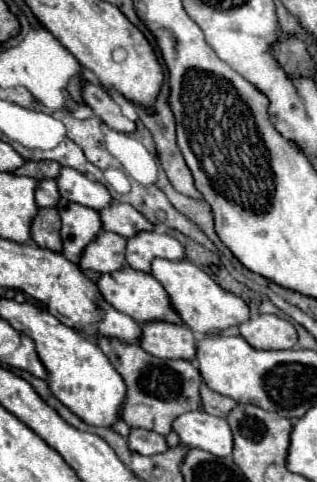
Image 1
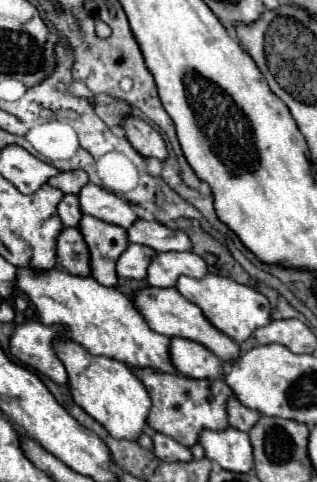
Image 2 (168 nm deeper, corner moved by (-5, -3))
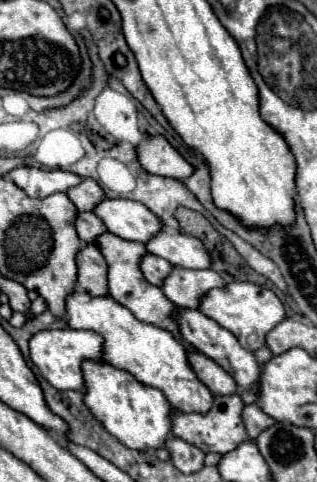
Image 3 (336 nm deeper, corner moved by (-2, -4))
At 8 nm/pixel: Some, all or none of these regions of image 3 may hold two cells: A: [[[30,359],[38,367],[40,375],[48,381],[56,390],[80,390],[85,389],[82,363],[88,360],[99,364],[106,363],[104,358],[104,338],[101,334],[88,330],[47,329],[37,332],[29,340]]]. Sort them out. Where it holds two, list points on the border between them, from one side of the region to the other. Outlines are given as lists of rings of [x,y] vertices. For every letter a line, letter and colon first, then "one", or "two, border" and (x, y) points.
A: one

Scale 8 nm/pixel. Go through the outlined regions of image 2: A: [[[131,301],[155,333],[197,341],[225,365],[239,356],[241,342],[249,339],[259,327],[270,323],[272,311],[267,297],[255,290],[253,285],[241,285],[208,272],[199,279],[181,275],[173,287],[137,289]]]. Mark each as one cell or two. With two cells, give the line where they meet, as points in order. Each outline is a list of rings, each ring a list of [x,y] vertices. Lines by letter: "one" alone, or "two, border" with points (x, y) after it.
A: two, border (173, 286), (190, 300), (216, 328), (230, 336), (238, 344)

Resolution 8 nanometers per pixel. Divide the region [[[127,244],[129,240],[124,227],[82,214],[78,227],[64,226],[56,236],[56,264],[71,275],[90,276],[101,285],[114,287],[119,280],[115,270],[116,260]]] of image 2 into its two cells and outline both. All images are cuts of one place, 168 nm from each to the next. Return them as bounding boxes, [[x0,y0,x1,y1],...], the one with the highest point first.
[[78,214,129,287],[56,226,90,276]]

